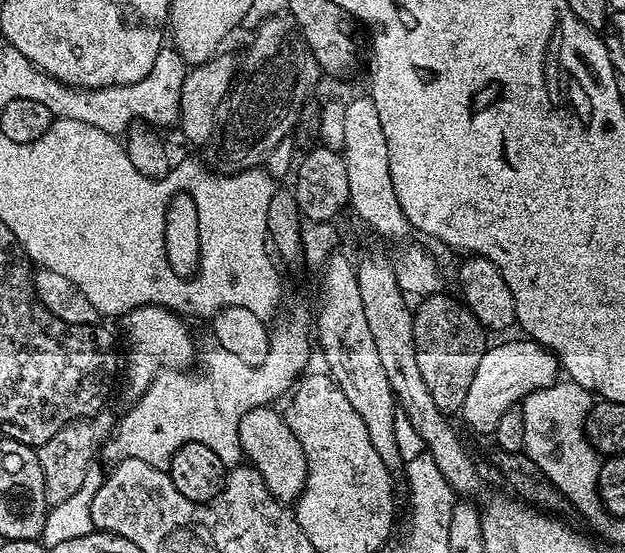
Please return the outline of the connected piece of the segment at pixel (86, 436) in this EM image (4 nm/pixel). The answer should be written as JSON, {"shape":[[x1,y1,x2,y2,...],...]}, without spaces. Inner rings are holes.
{"shape":[[110,411,96,412,90,418,74,420,66,424,57,434,49,438,49,442,38,445,41,470,45,474,48,505,58,505,71,495,76,494,78,488,85,482,86,471,96,463,100,455,100,448,108,441,116,427,117,420,111,417]]}

